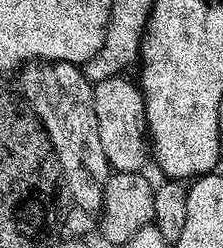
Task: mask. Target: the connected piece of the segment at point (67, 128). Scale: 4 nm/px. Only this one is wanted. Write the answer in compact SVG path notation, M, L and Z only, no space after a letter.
M32 62L23 66L26 71L26 91L38 107L39 114L49 126L56 147L55 155L60 156L66 188L79 210L97 215L102 209L104 188L112 173L108 156L104 156L104 148L100 141L100 127L96 124L96 104L94 103L94 88L87 80L85 73L73 62Z

